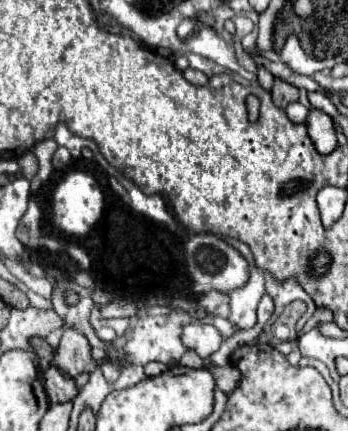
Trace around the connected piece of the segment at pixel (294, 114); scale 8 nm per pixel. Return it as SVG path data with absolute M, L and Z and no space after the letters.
M291 102L291 104L285 108L285 112L287 112L289 120L295 122L295 124L303 124L305 118L307 118L307 108L305 108L303 104L299 104L299 102Z

